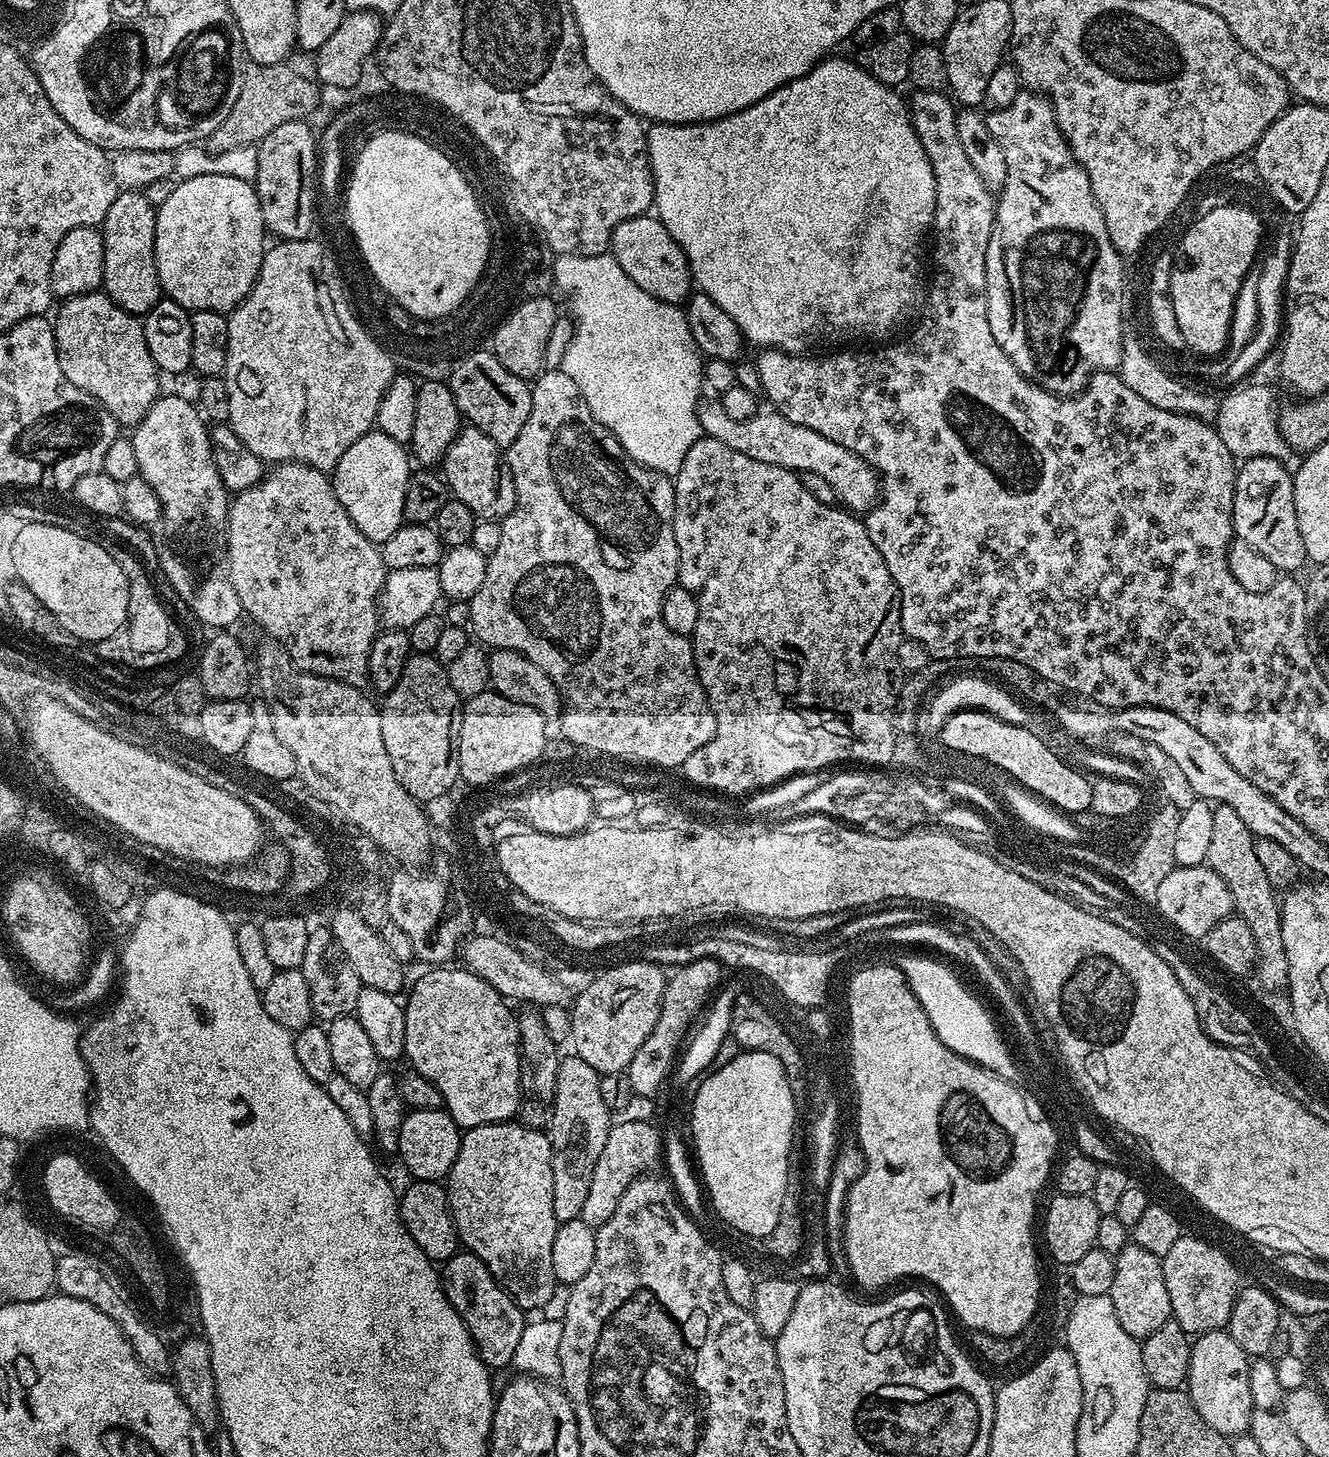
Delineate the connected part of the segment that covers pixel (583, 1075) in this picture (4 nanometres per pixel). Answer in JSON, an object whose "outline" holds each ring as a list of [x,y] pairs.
{"outline":[[[575,1054],[565,1055],[558,1066],[558,1082],[550,1102],[550,1139],[554,1170],[554,1218],[560,1224],[580,1219],[582,1205],[590,1191],[590,1177],[594,1175],[594,1166],[602,1154],[602,1146],[606,1146],[606,1138],[614,1123],[613,1113],[608,1111],[602,1099],[601,1075],[598,1070],[594,1070],[594,1066],[590,1066],[590,1062],[582,1062],[582,1058]]]}

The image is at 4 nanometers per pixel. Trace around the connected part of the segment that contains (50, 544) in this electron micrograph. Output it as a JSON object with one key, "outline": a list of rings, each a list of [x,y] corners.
{"outline":[[[24,528],[20,540],[16,540],[16,568],[24,581],[31,585],[32,593],[40,596],[48,609],[58,614],[64,625],[72,628],[79,636],[105,636],[114,634],[126,622],[128,617],[128,579],[122,574],[122,566],[114,562],[107,547],[101,544],[88,544],[88,540],[76,540],[60,528]]]}

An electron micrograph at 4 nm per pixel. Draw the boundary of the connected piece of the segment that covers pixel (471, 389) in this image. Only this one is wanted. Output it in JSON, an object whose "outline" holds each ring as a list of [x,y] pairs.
{"outline":[[[486,355],[474,356],[468,361],[453,363],[450,368],[451,372],[452,397],[456,399],[456,405],[460,407],[461,417],[471,427],[482,430],[482,434],[491,438],[501,450],[507,450],[514,442],[514,438],[518,438],[518,434],[522,434],[522,426],[526,426],[526,418],[530,418],[532,390],[529,381],[523,380],[521,376],[510,374],[510,370],[506,370],[506,366],[502,366],[502,362],[498,358],[491,360]]]}

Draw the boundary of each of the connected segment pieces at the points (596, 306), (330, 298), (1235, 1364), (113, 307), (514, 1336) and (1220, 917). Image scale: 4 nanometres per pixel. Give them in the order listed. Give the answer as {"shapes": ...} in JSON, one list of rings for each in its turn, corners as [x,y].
{"shapes":[[[[611,254],[602,256],[556,256],[553,267],[556,270],[556,276],[560,279],[560,284],[563,284],[564,288],[573,290],[571,305],[575,306],[576,302],[578,302],[578,306],[582,304],[580,314],[584,314],[584,304],[586,304],[586,310],[590,308],[590,316],[586,312],[582,318],[588,320],[588,330],[590,330],[590,334],[594,334],[594,336],[590,336],[590,348],[588,350],[578,350],[582,346],[578,346],[576,339],[570,338],[570,346],[566,346],[562,371],[570,374],[570,378],[574,378],[578,390],[582,390],[582,398],[586,398],[586,406],[590,406],[590,414],[594,414],[594,418],[598,418],[598,422],[602,422],[602,426],[606,426],[606,430],[610,430],[614,434],[614,438],[624,447],[631,460],[636,461],[644,468],[653,468],[656,472],[662,472],[669,478],[675,477],[676,471],[682,466],[682,458],[686,458],[690,446],[694,446],[694,442],[702,439],[698,418],[695,416],[695,404],[702,395],[705,357],[702,355],[700,347],[694,342],[694,334],[690,334],[687,311],[679,304],[667,304],[650,294],[646,294],[646,290],[642,290],[642,286],[637,286],[630,279],[630,274],[626,274],[626,270],[622,270],[622,266],[618,266],[615,256]]],[[[316,238],[306,240],[280,240],[276,245],[269,247],[264,254],[264,261],[260,267],[260,277],[256,284],[248,291],[248,297],[241,300],[235,308],[231,309],[228,316],[228,349],[226,350],[226,366],[222,373],[226,382],[226,391],[230,394],[230,414],[227,423],[231,424],[234,434],[258,454],[258,458],[265,462],[291,462],[294,464],[309,464],[317,468],[319,472],[331,473],[336,467],[338,458],[358,442],[365,434],[373,431],[378,414],[378,406],[390,386],[390,382],[398,375],[398,368],[392,359],[391,351],[380,352],[372,340],[365,336],[364,332],[357,327],[356,321],[349,316],[348,308],[341,299],[340,288],[336,282],[327,277],[331,270],[329,257],[326,255],[326,248]]],[[[1227,1330],[1202,1332],[1192,1340],[1186,1391],[1198,1414],[1202,1414],[1206,1426],[1229,1438],[1245,1435],[1251,1426],[1253,1407],[1249,1363],[1250,1358],[1242,1350],[1242,1346],[1238,1346],[1238,1342],[1230,1338]]],[[[103,290],[70,296],[61,304],[64,305],[61,306],[60,313],[54,316],[54,327],[58,362],[62,366],[62,374],[66,374],[66,378],[70,378],[70,382],[74,382],[78,390],[93,396],[100,406],[116,419],[117,425],[140,424],[146,410],[150,410],[150,406],[162,392],[160,389],[162,376],[154,358],[150,358],[150,350],[146,346],[143,319],[122,310]]],[[[467,1250],[457,1251],[455,1256],[443,1261],[442,1283],[450,1306],[454,1306],[466,1330],[472,1335],[476,1352],[485,1366],[490,1370],[504,1367],[507,1369],[522,1338],[526,1323],[525,1309],[517,1306],[500,1282],[493,1278],[487,1266]]],[[[1207,863],[1185,868],[1176,866],[1170,870],[1170,874],[1159,883],[1154,908],[1157,908],[1182,935],[1196,938],[1204,937],[1210,929],[1218,926],[1218,922],[1222,922],[1234,912],[1232,895],[1226,882],[1222,882],[1222,878],[1218,878],[1218,874],[1214,874],[1214,870],[1209,868]]]]}

